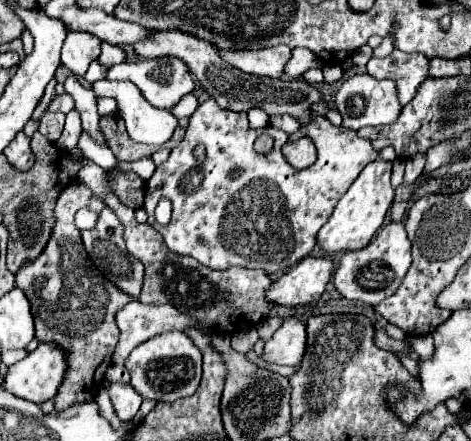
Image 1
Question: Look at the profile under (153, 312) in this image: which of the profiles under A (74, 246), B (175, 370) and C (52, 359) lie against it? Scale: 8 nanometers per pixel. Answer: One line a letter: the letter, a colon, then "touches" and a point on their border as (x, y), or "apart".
A: touches (117, 325)
B: touches (149, 339)
C: apart

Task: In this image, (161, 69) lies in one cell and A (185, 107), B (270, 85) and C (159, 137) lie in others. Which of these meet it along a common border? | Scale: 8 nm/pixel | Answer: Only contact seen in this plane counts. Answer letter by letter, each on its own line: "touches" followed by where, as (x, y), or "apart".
A: touches (180, 98)
B: touches (179, 60)
C: touches (140, 91)

